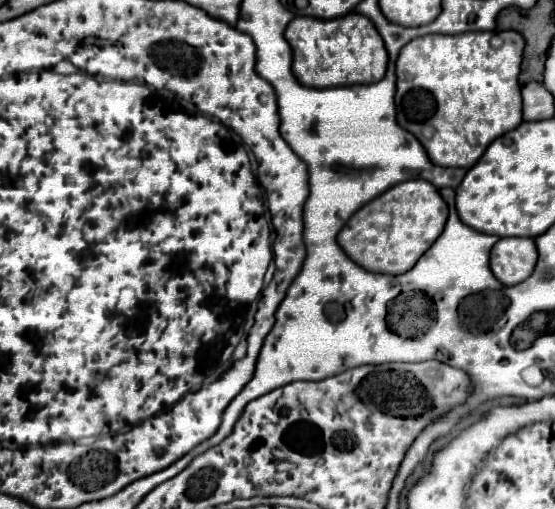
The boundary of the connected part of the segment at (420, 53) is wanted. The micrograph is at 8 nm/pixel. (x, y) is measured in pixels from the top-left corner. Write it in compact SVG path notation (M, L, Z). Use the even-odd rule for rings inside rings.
M515 30L427 34L411 40L397 58L397 122L423 144L435 164L471 168L495 138L523 120L519 86L523 50L525 38Z

